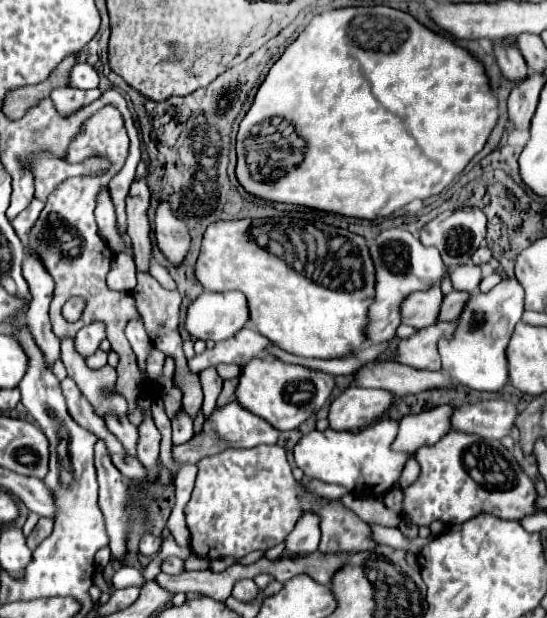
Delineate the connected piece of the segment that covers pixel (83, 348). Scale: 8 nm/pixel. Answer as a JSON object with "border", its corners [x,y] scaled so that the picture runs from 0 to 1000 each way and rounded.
{"border":[[[176,521],[176,524],[165,524],[165,528],[154,528],[139,547],[135,547],[135,563],[146,576],[168,576],[176,566],[179,566],[179,557],[183,550],[194,547],[194,537],[190,537],[190,524]]]}

